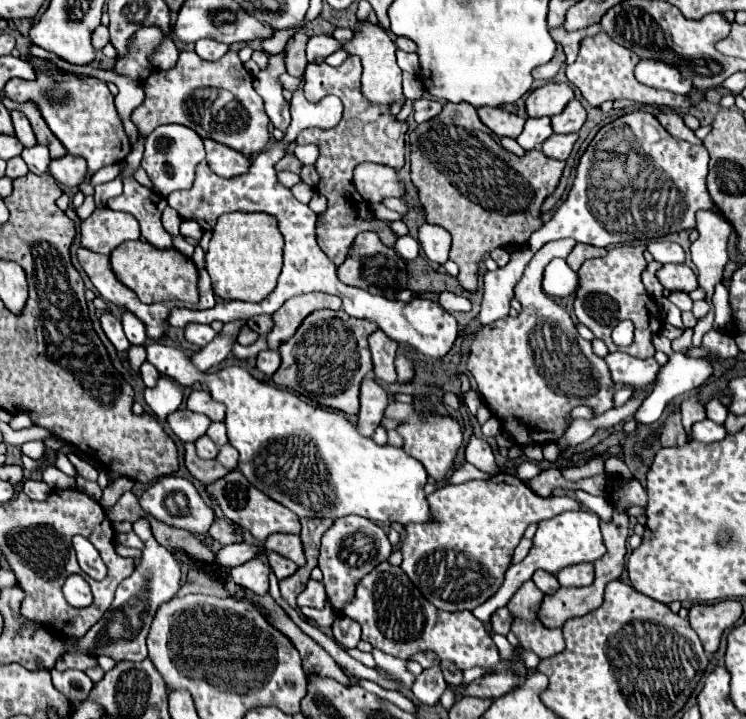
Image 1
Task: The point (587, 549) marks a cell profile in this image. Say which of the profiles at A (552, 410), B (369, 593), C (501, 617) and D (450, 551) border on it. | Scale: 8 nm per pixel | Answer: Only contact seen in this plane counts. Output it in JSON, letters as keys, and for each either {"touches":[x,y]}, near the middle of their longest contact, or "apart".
{"A":"apart","B":{"touches":[476,618]},"C":{"touches":[495,612]},"D":{"touches":[496,591]}}

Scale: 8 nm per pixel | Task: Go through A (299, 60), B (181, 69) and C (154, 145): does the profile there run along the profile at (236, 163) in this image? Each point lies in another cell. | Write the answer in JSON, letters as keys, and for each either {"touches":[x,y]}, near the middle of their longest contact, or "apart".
{"A":"apart","B":{"touches":[228,147]},"C":{"touches":[204,148]}}

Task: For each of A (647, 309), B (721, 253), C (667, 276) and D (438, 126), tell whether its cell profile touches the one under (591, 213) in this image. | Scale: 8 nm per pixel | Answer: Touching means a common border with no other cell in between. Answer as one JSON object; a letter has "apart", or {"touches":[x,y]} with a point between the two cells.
{"A":{"touches":[619,244]},"B":{"touches":[698,212]},"C":"apart","D":{"touches":[529,237]}}

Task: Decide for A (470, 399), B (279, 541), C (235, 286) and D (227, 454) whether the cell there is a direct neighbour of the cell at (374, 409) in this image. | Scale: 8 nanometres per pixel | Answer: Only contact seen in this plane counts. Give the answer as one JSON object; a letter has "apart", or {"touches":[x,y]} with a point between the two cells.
{"A":"apart","B":"apart","C":"apart","D":"apart"}

